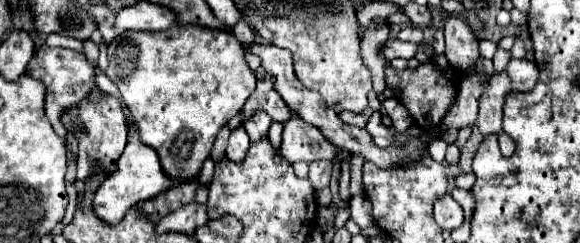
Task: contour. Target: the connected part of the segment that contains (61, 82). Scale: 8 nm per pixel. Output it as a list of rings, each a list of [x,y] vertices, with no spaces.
[[[41,46],[33,58],[27,64],[27,72],[29,76],[45,82],[47,86],[47,100],[45,100],[45,112],[53,124],[53,128],[57,130],[57,134],[65,141],[67,132],[61,128],[61,114],[73,106],[77,106],[77,102],[81,102],[89,90],[95,88],[95,66],[85,58],[83,52],[75,52],[75,50],[67,50],[67,48],[51,48],[51,46]]]

